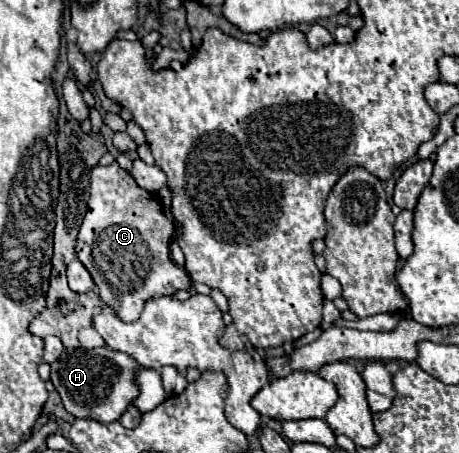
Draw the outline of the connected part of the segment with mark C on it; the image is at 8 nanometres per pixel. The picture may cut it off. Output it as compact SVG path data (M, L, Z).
M116 161L108 167L96 165L90 171L90 177L92 177L90 199L76 239L76 255L82 261L82 265L88 269L96 287L100 289L102 305L114 309L122 321L130 323L140 317L144 309L144 301L152 297L172 295L178 289L190 289L192 281L190 275L182 267L178 267L170 257L170 241L174 239L176 229L174 223L164 215L156 195L140 189L134 177L128 171L124 171Z

